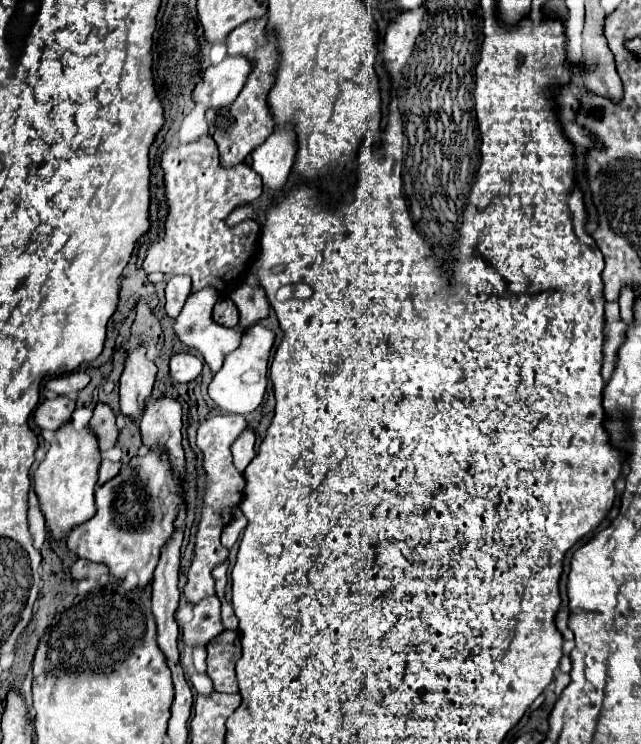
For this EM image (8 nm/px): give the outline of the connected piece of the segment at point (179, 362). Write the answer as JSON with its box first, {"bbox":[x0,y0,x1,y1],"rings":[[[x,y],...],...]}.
{"bbox":[170,353,202,383],"rings":[[[176,353],[170,359],[170,375],[178,383],[190,383],[202,373],[202,361],[192,353]]]}

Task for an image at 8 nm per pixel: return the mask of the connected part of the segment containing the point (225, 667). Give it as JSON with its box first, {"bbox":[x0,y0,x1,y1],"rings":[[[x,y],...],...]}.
{"bbox":[206,631,240,693],"rings":[[[224,631],[206,645],[208,675],[220,693],[238,693],[234,665],[240,659],[240,637],[236,631]]]}

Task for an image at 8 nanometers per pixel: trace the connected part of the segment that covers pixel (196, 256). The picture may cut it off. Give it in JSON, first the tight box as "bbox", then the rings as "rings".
{"bbox":[142,135,262,297],"rings":[[[210,135],[180,147],[166,147],[162,153],[164,189],[168,215],[164,235],[150,243],[142,269],[146,273],[162,271],[168,275],[190,275],[192,291],[212,287],[220,297],[230,295],[246,277],[258,253],[258,221],[242,221],[234,227],[226,225],[228,215],[242,205],[250,205],[262,193],[262,179],[248,163],[222,167],[216,141]]]}

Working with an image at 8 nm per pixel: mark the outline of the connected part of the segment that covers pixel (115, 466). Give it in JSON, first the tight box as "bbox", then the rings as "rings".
{"bbox":[98,459,120,485],"rings":[[[102,459],[102,463],[100,463],[100,477],[98,477],[98,483],[102,485],[102,483],[106,483],[108,479],[112,479],[112,477],[116,477],[118,475],[118,471],[120,471],[120,461],[118,463],[112,463],[110,459]]]}

